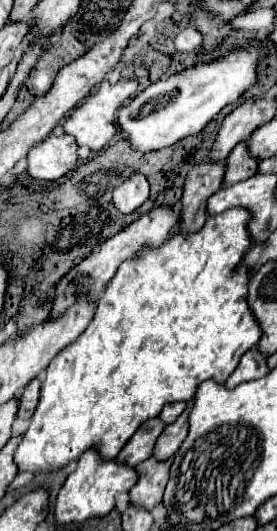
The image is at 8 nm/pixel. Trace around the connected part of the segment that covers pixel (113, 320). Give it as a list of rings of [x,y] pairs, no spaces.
[[[231,208],[225,210],[223,214],[217,216],[209,216],[205,226],[195,232],[195,234],[175,234],[171,238],[167,238],[159,248],[145,248],[137,260],[129,260],[123,262],[117,270],[117,274],[111,278],[109,286],[105,288],[101,300],[97,302],[97,310],[93,320],[89,322],[87,330],[71,344],[67,346],[63,352],[59,352],[59,356],[55,356],[55,360],[51,360],[51,364],[45,370],[45,378],[41,382],[41,398],[37,404],[35,414],[31,416],[31,424],[27,428],[27,432],[21,438],[21,444],[17,446],[17,466],[19,472],[31,472],[31,474],[39,474],[39,472],[55,472],[61,470],[63,464],[71,464],[75,460],[79,460],[79,456],[89,450],[95,448],[97,454],[101,456],[101,460],[113,460],[119,450],[125,446],[125,442],[135,434],[135,430],[147,422],[149,418],[159,416],[161,408],[169,402],[179,402],[179,400],[191,400],[191,396],[195,394],[197,384],[205,382],[205,380],[215,380],[217,384],[225,384],[225,380],[231,376],[231,372],[237,368],[241,356],[251,350],[259,338],[261,338],[261,328],[257,326],[249,306],[247,306],[247,280],[249,280],[249,272],[245,268],[237,270],[237,264],[241,262],[243,254],[247,252],[251,240],[249,240],[249,232],[247,232],[247,220],[249,214],[243,208]]]

